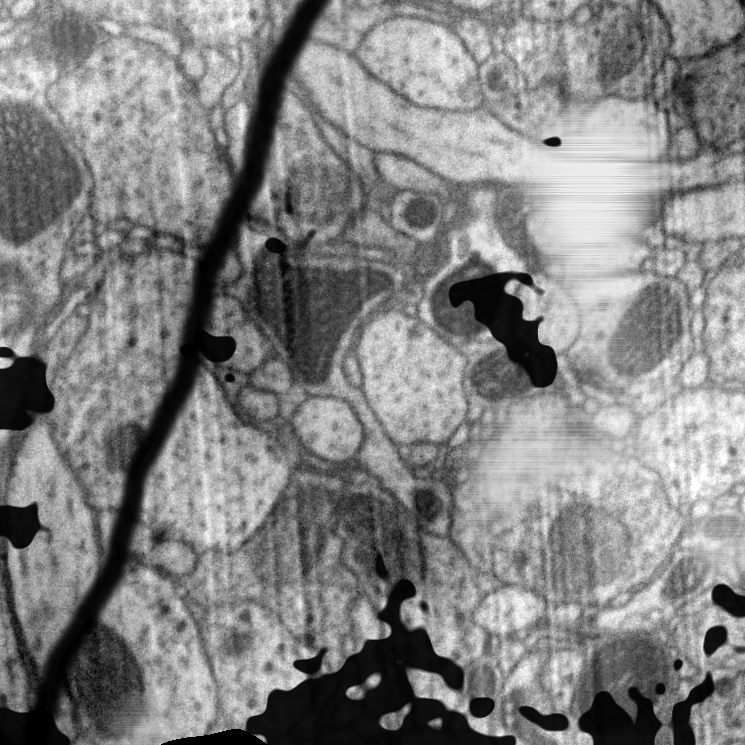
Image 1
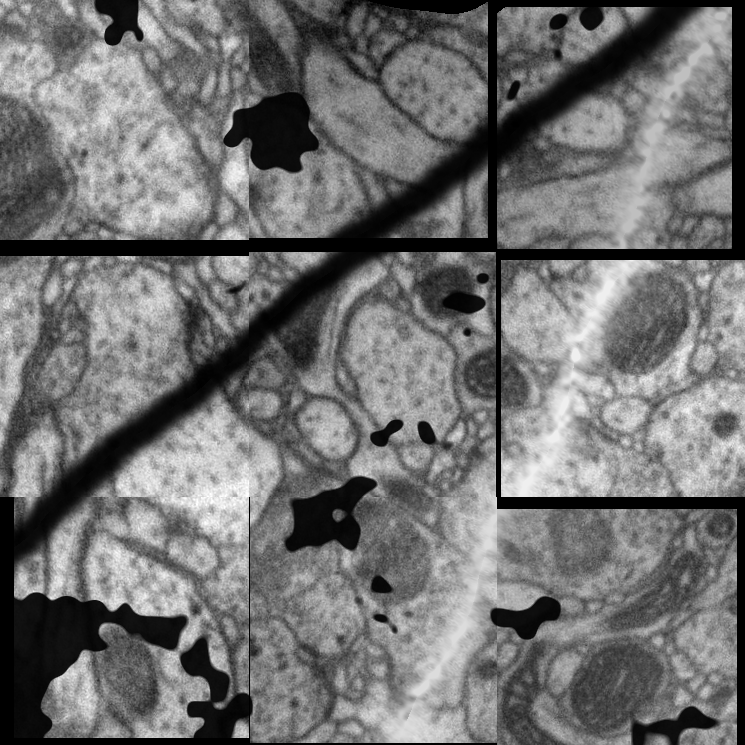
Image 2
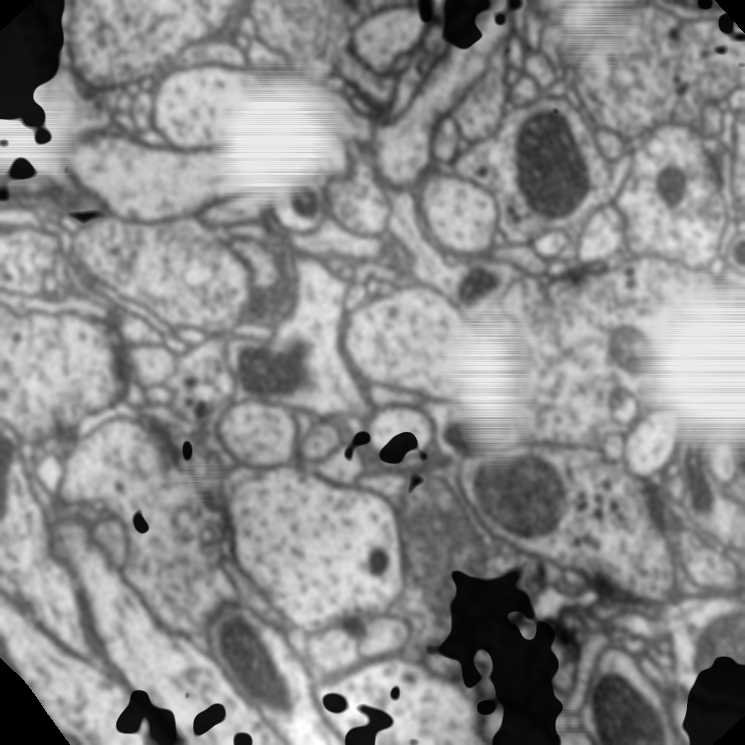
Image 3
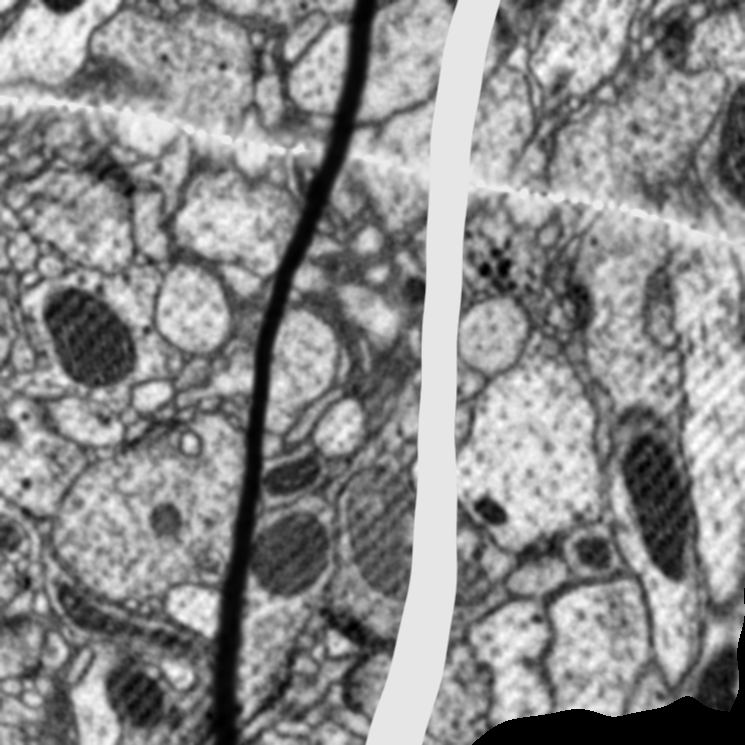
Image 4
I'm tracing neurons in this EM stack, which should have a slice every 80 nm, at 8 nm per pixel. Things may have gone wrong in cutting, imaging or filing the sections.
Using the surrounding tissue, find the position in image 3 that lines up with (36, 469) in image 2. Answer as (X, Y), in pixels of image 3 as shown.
(139, 647)

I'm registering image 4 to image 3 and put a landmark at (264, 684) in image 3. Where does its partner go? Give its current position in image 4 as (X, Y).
(663, 530)

